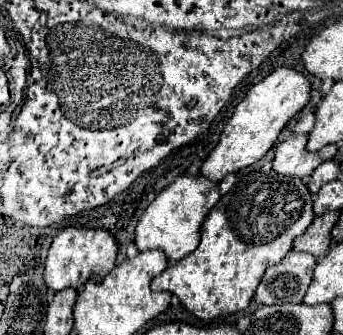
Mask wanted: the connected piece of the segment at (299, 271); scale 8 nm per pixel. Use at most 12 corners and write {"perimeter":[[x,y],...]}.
{"perimeter":[[289,251],[255,291],[263,305],[303,301],[315,257]]}

